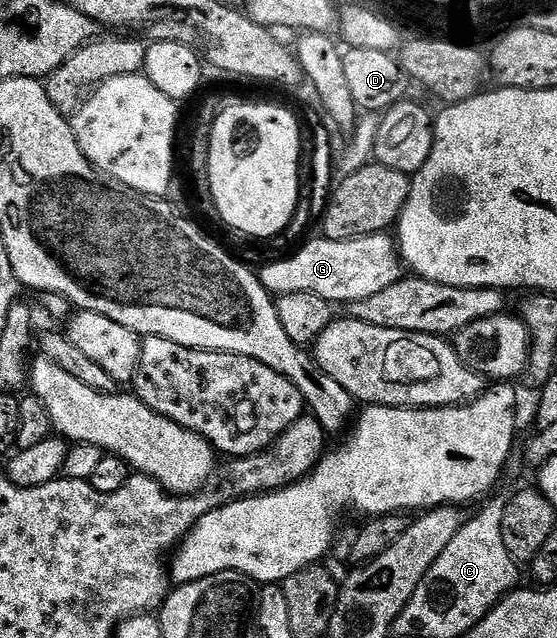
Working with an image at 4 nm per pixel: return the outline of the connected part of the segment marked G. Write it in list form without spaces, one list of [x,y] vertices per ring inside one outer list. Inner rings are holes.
[[[383,233],[343,243],[315,237],[307,247],[300,248],[291,259],[278,259],[260,271],[262,284],[274,297],[293,291],[303,291],[316,293],[336,305],[354,303],[365,295],[379,291],[384,285],[383,281],[393,280],[399,274],[400,251],[395,240],[390,240],[390,237],[389,234]]]

